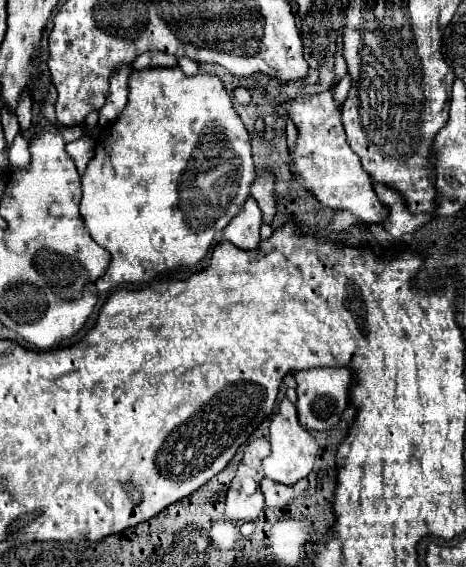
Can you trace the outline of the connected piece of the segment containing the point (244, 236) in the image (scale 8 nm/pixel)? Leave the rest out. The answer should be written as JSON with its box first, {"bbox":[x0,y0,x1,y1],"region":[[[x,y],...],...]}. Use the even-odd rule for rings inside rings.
{"bbox":[223,197,261,251],"region":[[[247,197],[243,209],[229,221],[229,225],[223,229],[223,237],[235,247],[245,251],[255,251],[261,245],[261,209],[255,203],[253,197]]]}

